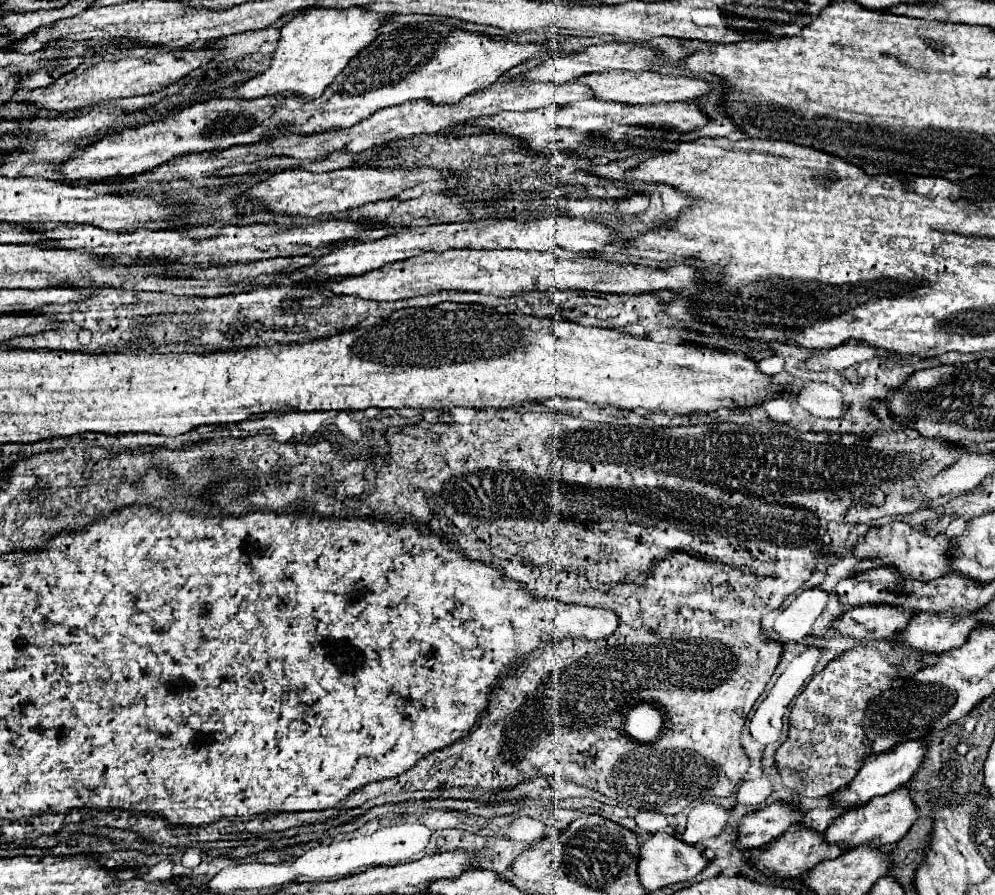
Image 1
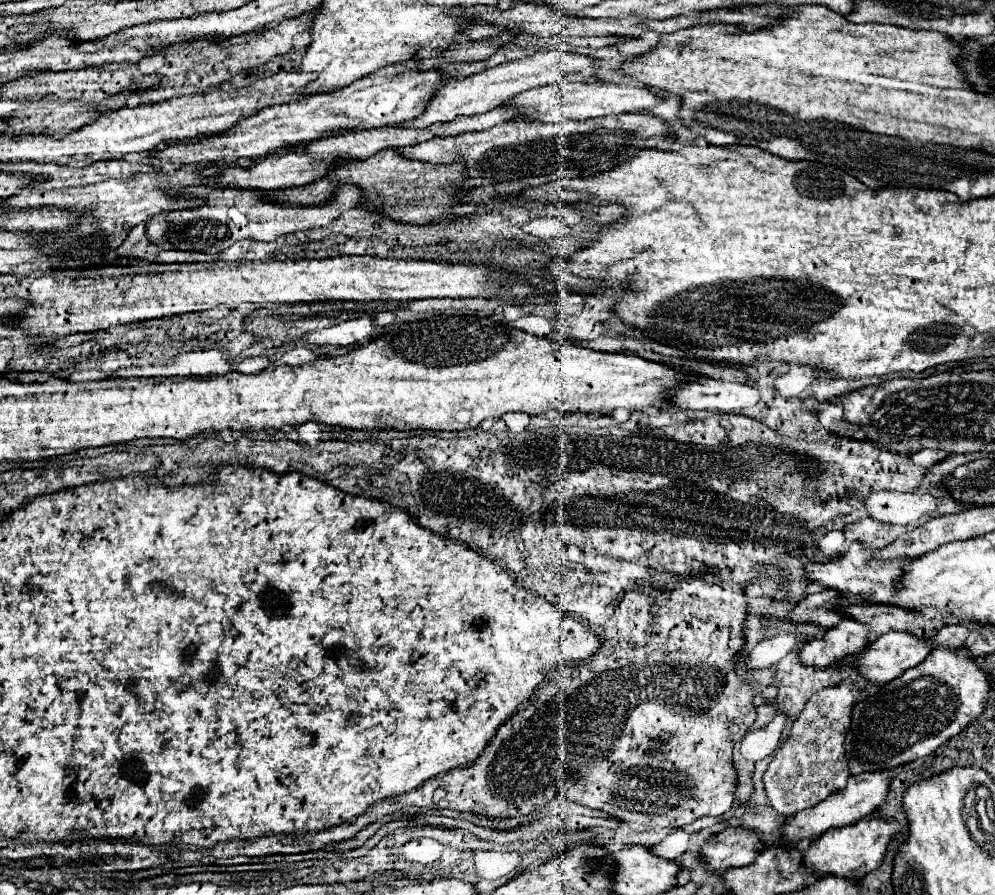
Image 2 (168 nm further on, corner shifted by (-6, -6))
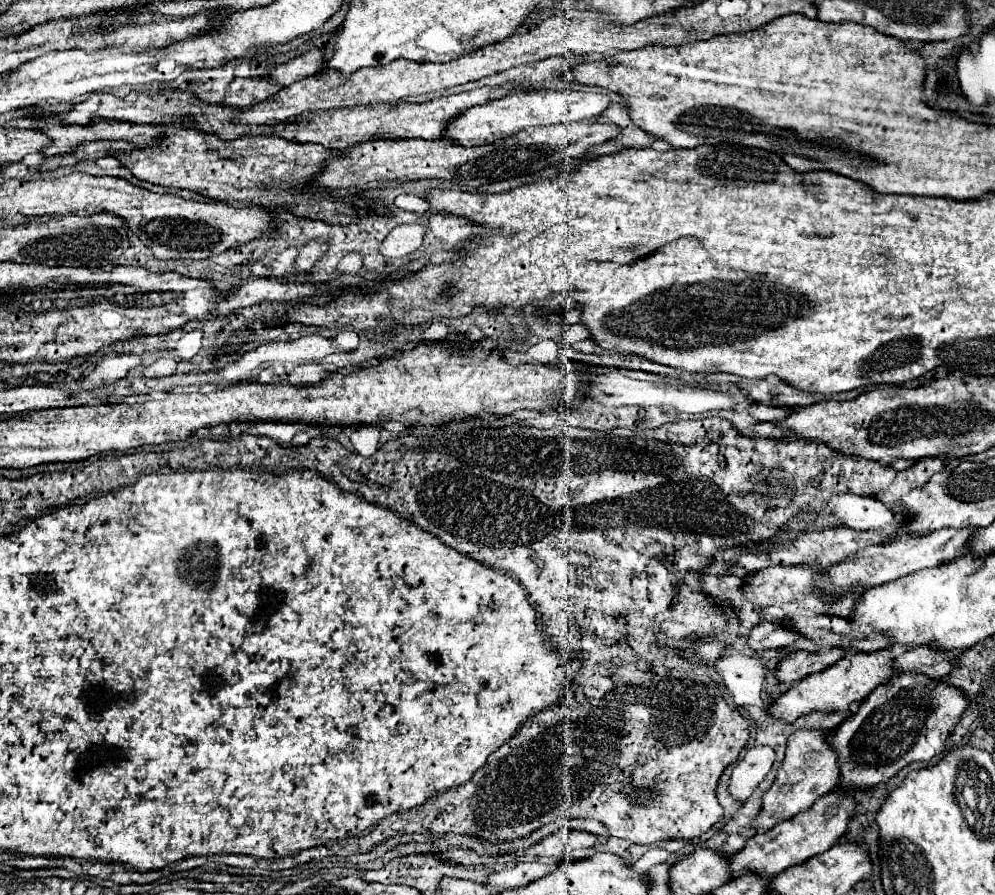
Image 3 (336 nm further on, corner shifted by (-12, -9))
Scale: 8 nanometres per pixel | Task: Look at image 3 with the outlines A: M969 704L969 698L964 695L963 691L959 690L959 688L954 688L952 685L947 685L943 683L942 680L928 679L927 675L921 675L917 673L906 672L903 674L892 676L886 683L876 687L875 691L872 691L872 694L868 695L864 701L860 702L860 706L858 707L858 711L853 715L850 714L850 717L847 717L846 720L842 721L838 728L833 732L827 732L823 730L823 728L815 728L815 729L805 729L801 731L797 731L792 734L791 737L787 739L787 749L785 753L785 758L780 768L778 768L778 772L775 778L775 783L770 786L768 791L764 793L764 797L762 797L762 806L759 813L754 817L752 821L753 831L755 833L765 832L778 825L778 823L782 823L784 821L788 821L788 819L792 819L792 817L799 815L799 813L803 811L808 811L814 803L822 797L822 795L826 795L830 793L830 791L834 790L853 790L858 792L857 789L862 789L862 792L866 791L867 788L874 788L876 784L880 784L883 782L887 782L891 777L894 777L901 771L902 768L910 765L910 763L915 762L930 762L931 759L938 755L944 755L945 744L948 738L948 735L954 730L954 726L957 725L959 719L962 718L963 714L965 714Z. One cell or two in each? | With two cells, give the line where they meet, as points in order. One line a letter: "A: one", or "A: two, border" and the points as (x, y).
A: two, border (833, 732), (829, 737), (828, 744), (837, 755), (839, 766), (837, 789)

